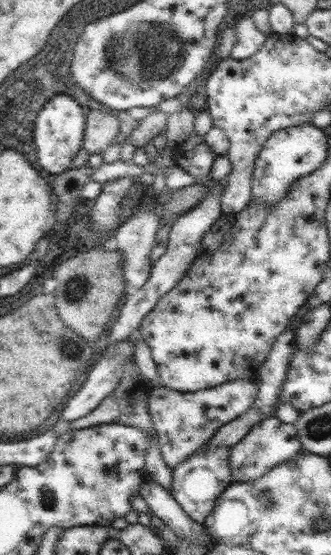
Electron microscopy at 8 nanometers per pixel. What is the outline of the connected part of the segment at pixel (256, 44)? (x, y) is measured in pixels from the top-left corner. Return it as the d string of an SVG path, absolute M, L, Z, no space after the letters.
M253 17L238 20L236 26L236 43L230 56L242 60L256 54L265 44L267 36L258 29Z

